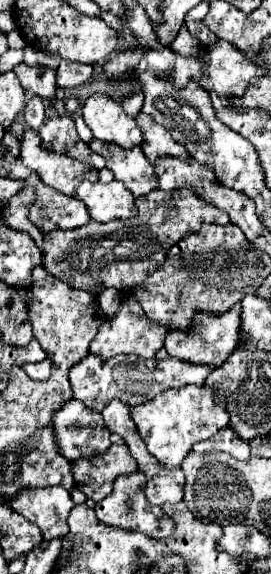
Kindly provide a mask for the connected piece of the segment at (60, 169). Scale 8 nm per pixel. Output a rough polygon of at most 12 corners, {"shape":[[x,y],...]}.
{"shape":[[24,131],[20,157],[46,185],[76,197],[78,183],[98,181],[84,161],[42,149],[40,135]]}

